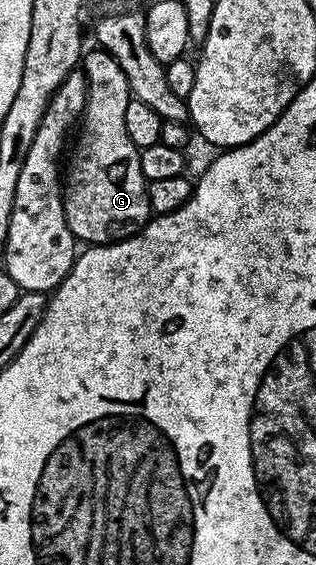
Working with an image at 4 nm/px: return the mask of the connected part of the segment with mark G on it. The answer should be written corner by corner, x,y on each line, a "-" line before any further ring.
97,46
91,48
91,52
89,49
80,61
80,71
86,78
86,105
80,117
82,133
78,136
78,153
70,169
64,172
62,205
68,230
72,230
75,241
82,243
83,240
86,246
101,246
132,238
150,223
152,213
148,181
141,172
141,151
132,138
128,138
128,125
124,123
124,110
128,110
128,102
132,98
130,83
124,70
120,70
120,62
116,62
110,52

